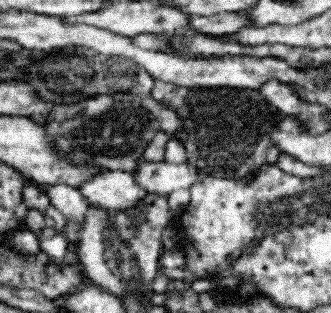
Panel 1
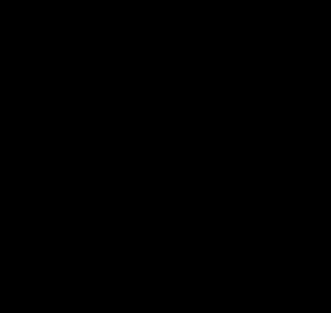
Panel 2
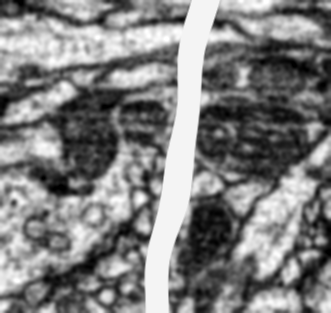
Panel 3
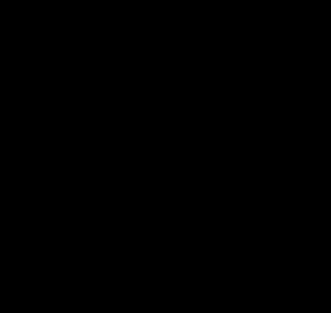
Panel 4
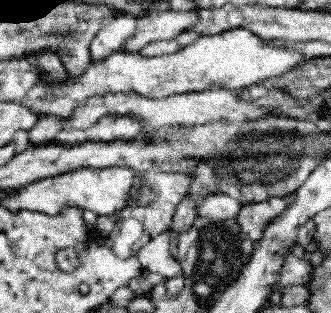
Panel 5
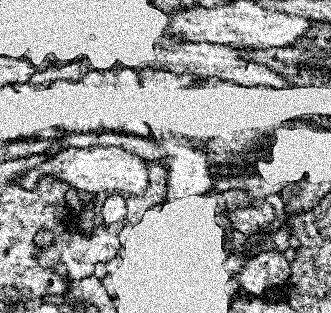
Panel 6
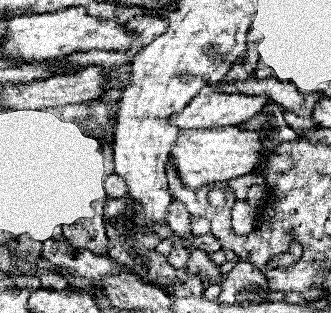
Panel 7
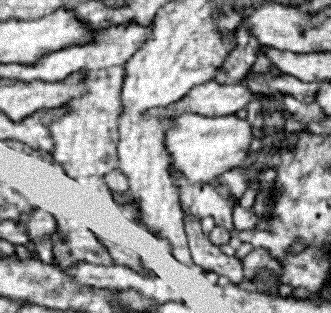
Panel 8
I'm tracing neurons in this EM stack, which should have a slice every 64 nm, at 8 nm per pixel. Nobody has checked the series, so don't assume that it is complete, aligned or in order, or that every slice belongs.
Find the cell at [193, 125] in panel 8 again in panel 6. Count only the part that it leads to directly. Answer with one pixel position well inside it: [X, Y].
[96, 168]

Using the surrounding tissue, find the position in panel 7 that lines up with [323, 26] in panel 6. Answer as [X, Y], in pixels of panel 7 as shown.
[7, 32]

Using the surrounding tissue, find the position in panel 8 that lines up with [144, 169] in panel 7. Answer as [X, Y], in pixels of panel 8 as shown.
[151, 161]

